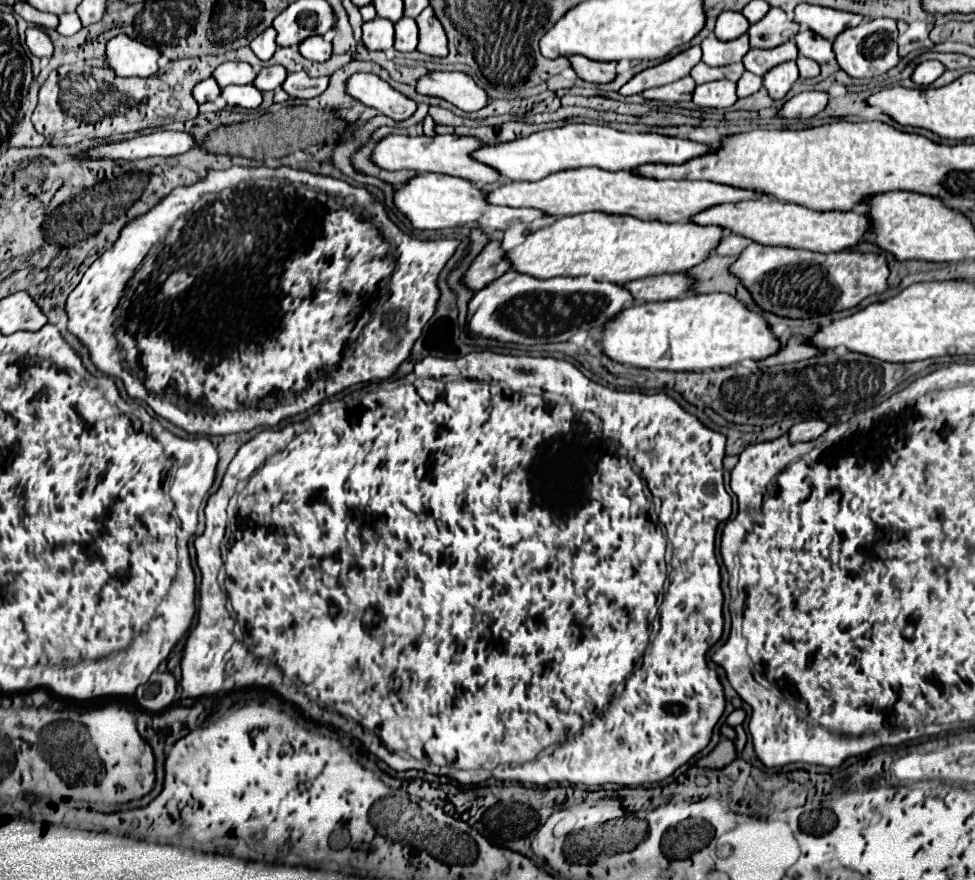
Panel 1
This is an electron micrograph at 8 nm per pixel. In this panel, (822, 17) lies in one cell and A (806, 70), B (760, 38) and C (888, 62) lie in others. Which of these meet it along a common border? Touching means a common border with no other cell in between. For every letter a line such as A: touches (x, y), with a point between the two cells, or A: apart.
A: apart
B: touches (796, 22)
C: touches (846, 28)

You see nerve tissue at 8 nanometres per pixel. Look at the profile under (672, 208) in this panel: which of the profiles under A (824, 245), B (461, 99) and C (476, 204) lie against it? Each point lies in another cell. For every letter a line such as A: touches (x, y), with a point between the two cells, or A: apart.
A: touches (728, 203)
B: apart
C: touches (515, 207)

